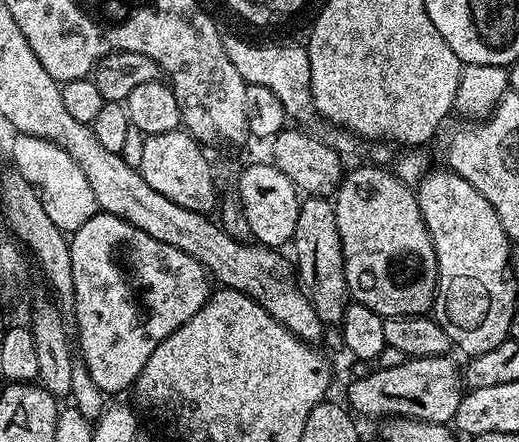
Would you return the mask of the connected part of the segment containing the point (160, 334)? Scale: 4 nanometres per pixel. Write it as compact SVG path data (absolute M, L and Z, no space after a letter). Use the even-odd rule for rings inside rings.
M96 211L95 216L89 218L89 222L85 222L85 226L81 226L77 231L70 233L69 241L72 254L73 286L76 290L73 328L75 324L76 330L79 331L79 340L77 336L78 355L88 368L89 377L93 378L93 382L96 383L102 393L123 392L126 388L128 391L141 374L145 362L149 362L149 354L153 354L153 350L157 350L157 346L162 340L169 338L169 334L173 334L173 330L185 326L185 322L189 322L189 318L193 318L193 314L197 314L197 310L201 310L201 306L205 306L207 297L213 291L209 273L203 269L201 262L197 262L197 258L185 254L185 250L177 250L177 246L165 246L165 242L157 242L157 238L149 238L149 234L145 234L145 230L137 230L137 226L133 226L108 212Z

